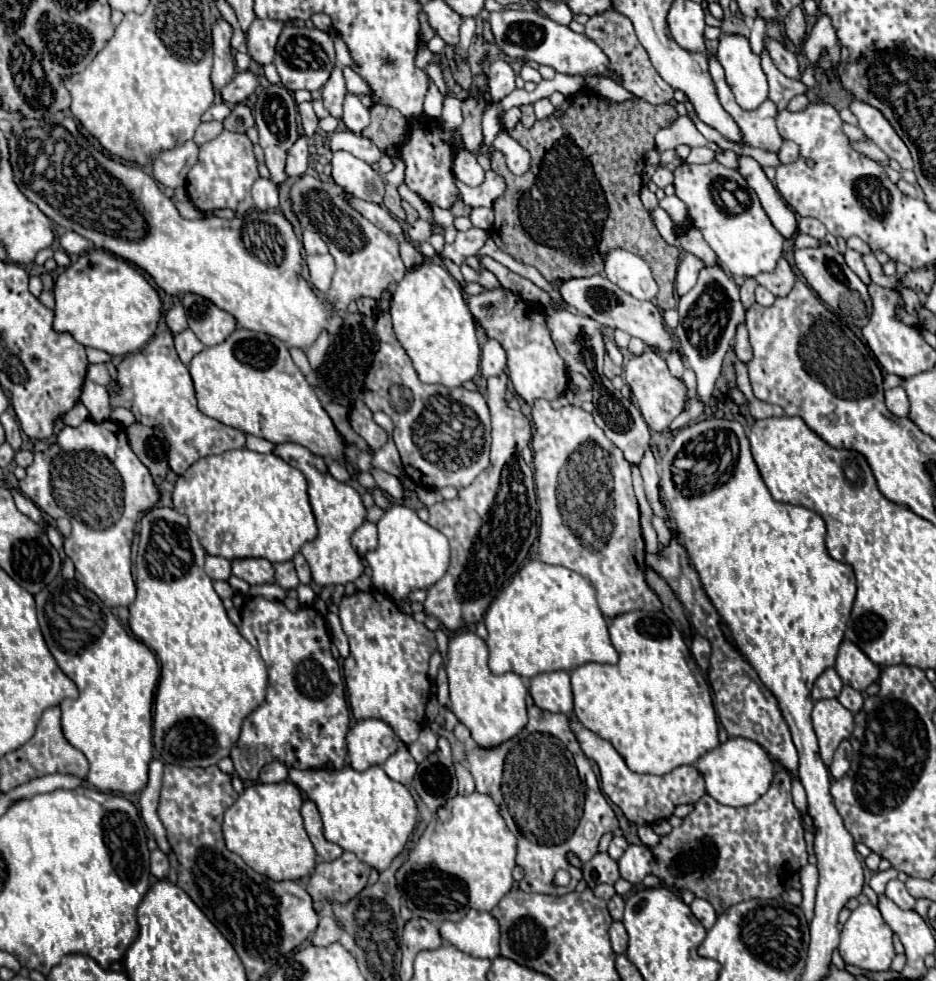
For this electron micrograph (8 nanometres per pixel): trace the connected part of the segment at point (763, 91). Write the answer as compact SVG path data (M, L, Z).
M723 34L719 38L717 58L725 70L725 80L743 110L755 110L767 100L767 78L761 70L759 56L751 50L745 36Z

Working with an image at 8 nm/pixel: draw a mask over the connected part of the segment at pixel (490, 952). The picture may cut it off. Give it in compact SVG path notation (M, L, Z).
M469 910L469 914L455 922L443 922L439 926L439 932L445 942L457 946L459 950L495 960L499 956L499 926L497 918L493 918L489 912L481 910Z

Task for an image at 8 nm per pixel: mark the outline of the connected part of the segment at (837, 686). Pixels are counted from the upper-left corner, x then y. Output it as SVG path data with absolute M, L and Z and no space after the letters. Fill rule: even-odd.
M827 668L815 682L813 690L811 690L811 698L813 700L821 700L821 698L837 698L839 692L843 688L843 682L839 678L839 674L835 672L835 668Z

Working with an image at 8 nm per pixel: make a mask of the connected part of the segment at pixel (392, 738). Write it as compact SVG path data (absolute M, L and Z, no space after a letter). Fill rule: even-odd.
M359 720L347 732L347 756L353 770L381 766L397 748L399 740L383 720Z

